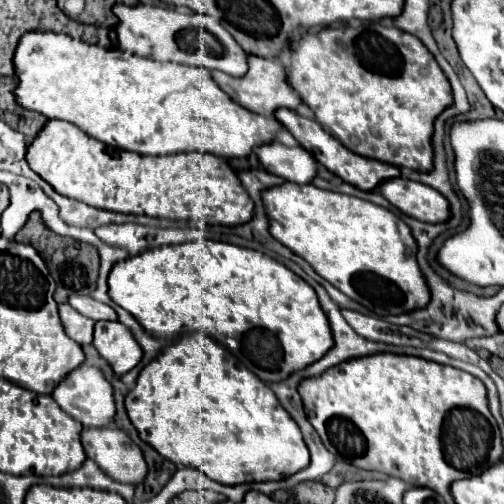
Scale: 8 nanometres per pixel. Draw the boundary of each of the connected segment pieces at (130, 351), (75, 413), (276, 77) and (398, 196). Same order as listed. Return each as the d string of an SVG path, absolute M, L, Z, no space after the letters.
M96 322L94 348L110 362L116 376L132 370L142 358L142 348L136 344L132 332L120 322Z
M80 364L76 370L72 370L72 374L68 374L64 380L60 380L60 384L52 392L52 398L68 416L72 416L82 426L110 426L114 420L114 414L116 414L112 386L104 378L102 370L96 366Z
M248 56L248 72L246 76L228 76L224 72L212 70L212 78L214 82L220 86L220 90L224 90L236 104L240 104L242 108L256 112L256 114L268 114L272 116L274 110L278 108L296 108L302 100L300 96L296 96L296 92L286 84L286 72L284 66L280 62L274 60L266 60L260 56Z
M390 178L380 184L380 194L400 212L420 222L436 224L450 218L448 200L426 184L404 178Z

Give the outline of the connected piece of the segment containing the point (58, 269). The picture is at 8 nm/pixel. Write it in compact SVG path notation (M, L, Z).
M38 212L30 214L28 222L18 230L16 240L22 244L30 244L46 260L50 274L56 280L54 300L58 304L68 302L68 298L72 294L90 294L96 288L96 278L98 278L98 252L96 252L96 248L90 244L78 242L74 238L54 236L54 232L48 230L48 226L42 222L42 216Z

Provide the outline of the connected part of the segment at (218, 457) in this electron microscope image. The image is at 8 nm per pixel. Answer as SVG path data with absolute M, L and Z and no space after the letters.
M202 332L182 336L178 342L166 346L156 360L144 366L124 404L140 438L160 456L174 464L194 466L220 484L284 480L310 462L298 424L284 412L270 386L244 368L224 346Z

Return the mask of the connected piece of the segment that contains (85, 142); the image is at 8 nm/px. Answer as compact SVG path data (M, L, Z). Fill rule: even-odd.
M46 120L44 128L28 144L26 160L30 168L36 170L60 194L102 210L124 212L124 214L146 214L170 220L202 220L208 224L226 224L226 226L248 222L254 210L254 204L248 198L246 190L242 188L234 170L214 154L178 152L166 156L140 156L136 152L106 146L80 132L74 124L62 120Z

